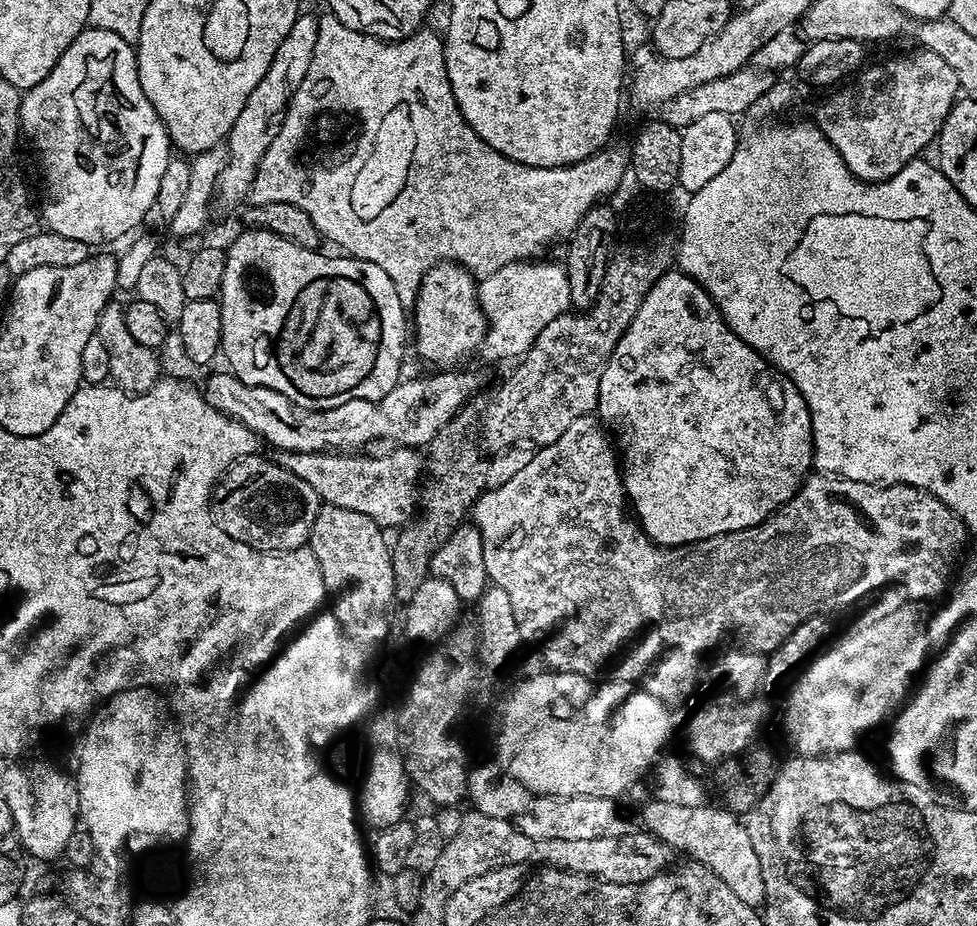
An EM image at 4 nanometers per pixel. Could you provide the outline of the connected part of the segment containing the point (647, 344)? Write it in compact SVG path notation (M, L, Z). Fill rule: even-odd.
M679 270L663 272L652 283L646 298L642 298L642 306L638 306L630 326L614 346L614 350L606 362L606 370L602 374L598 416L610 429L615 443L619 445L618 452L622 457L624 495L630 501L631 511L640 528L654 543L663 544L668 548L673 548L678 544L693 544L695 540L702 538L758 526L766 517L777 512L798 491L814 464L810 410L806 406L798 386L794 386L794 382L785 372L779 372L763 356L759 356L753 348L746 346L746 342L742 342L742 338L738 338L738 334L734 334L734 330L730 330L730 326L724 320L724 315L720 313L707 290L697 280Z

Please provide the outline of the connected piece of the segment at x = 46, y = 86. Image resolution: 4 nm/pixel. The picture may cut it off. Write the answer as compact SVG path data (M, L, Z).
M91 26L80 32L58 58L54 70L38 86L23 93L20 126L40 155L40 168L44 171L42 220L47 231L96 246L126 235L147 218L168 172L170 141L154 106L142 94L136 49L118 34Z

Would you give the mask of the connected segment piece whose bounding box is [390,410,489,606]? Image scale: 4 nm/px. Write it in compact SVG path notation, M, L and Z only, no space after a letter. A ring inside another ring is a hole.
M468 411L457 412L456 417L446 426L442 426L442 430L438 430L436 437L427 444L426 472L427 475L428 472L432 475L432 485L425 492L423 489L422 511L403 525L395 533L396 540L394 536L391 541L394 594L401 605L407 606L410 598L414 598L418 586L422 586L422 582L428 579L428 567L434 550L457 526L465 523L467 516L464 515L467 512L469 515L476 500L488 488L489 457L474 435L474 429L478 424L477 413Z

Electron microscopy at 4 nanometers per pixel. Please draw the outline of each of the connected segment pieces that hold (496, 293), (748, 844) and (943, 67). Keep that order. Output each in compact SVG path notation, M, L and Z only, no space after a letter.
M533 258L507 264L479 281L476 298L487 321L482 353L488 360L523 357L534 346L534 338L542 334L549 322L569 311L570 282L563 263L551 264L545 258Z
M655 798L649 799L650 802L645 806L640 814L640 820L645 829L652 835L659 837L671 844L673 849L686 852L693 861L702 863L708 867L734 894L738 894L741 902L746 902L746 906L759 909L766 899L766 882L762 878L762 862L758 858L757 851L754 850L754 842L750 840L747 823L737 813L728 811L723 806L708 808L704 804L698 806L680 806L678 802L666 802Z
M916 46L913 49L913 52L904 52L901 56L861 67L851 79L829 91L829 96L816 108L816 127L822 130L824 137L838 150L842 162L846 162L848 169L860 180L888 180L902 170L902 166L917 159L923 153L920 151L937 139L946 114L950 114L958 99L961 86L954 70L950 70L945 60L928 48Z

